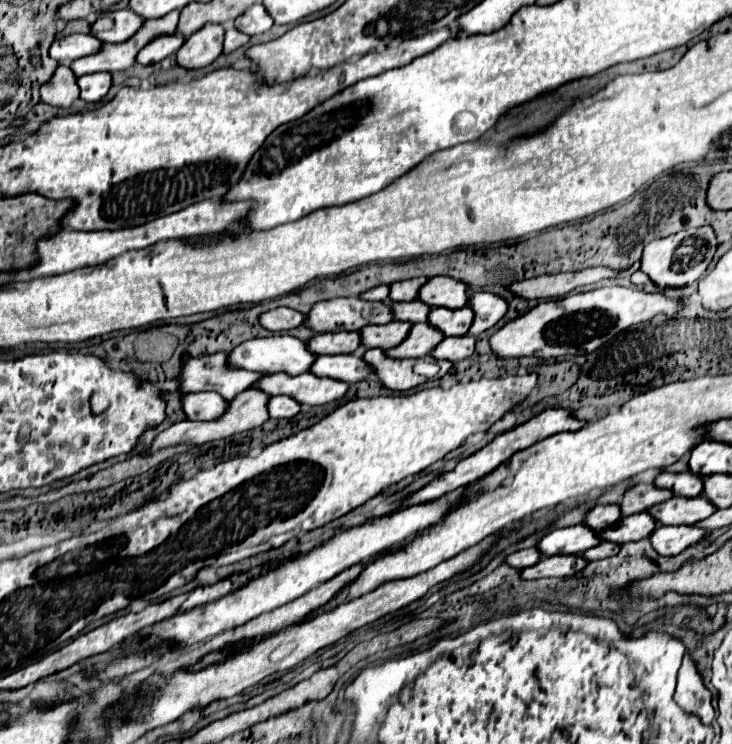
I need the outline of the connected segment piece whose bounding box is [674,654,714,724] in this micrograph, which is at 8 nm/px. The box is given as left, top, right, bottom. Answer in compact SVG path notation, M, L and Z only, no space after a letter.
M690 654L684 656L682 668L678 672L678 686L674 700L686 710L696 716L700 716L702 722L712 722L714 720L714 708L712 708L712 694L704 686L702 676L698 672L696 662L692 660Z

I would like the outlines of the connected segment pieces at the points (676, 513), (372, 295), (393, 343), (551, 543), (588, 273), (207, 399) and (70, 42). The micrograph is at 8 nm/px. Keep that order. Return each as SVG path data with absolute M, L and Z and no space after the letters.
M674 496L662 504L656 504L648 510L658 526L660 524L696 524L716 512L716 506L708 502L708 498L696 496L696 498L684 498Z
M378 286L378 288L364 292L362 298L366 298L366 300L388 300L388 294L390 294L390 286Z
M390 322L382 326L366 326L362 332L362 344L366 348L380 348L380 350L390 350L396 348L406 336L408 330L412 328L410 322Z
M586 524L558 528L558 530L546 534L540 540L538 550L544 556L554 556L554 554L584 554L584 550L600 544L600 538L596 538L596 534L598 532L594 532Z
M638 264L622 270L620 274L612 274L612 270L604 268L588 268L580 272L556 272L556 274L542 274L536 278L520 280L510 286L512 294L526 298L526 300L544 300L544 298L560 298L572 292L574 288L600 282L602 278L624 278L638 270Z
M198 392L198 394L184 394L182 408L190 420L216 420L224 416L228 410L228 400L224 400L216 392Z
M72 34L72 36L62 36L58 40L54 40L54 44L50 46L50 58L62 62L62 64L70 64L78 58L84 58L88 54L96 54L96 50L100 50L100 40L94 38L92 34Z

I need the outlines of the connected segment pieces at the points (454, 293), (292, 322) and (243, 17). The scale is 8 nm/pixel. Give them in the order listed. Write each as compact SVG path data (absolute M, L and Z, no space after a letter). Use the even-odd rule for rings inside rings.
M436 276L430 278L420 288L420 300L438 308L464 308L468 304L468 286L460 280L454 280L450 276Z
M274 308L260 316L260 324L266 330L292 330L304 322L304 316L292 308ZM268 324L268 326L266 326Z
M254 4L252 8L248 8L244 14L240 14L240 18L234 20L234 28L248 34L248 36L254 36L254 34L262 34L266 30L272 28L272 18L270 14L264 10L262 4Z

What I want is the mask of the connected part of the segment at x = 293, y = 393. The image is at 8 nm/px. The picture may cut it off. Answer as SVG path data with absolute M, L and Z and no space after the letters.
M284 372L264 376L254 388L268 392L270 396L286 394L300 404L308 406L322 406L328 402L336 402L344 398L348 392L348 384L332 378L318 378L312 372L304 372L298 376L290 376Z

